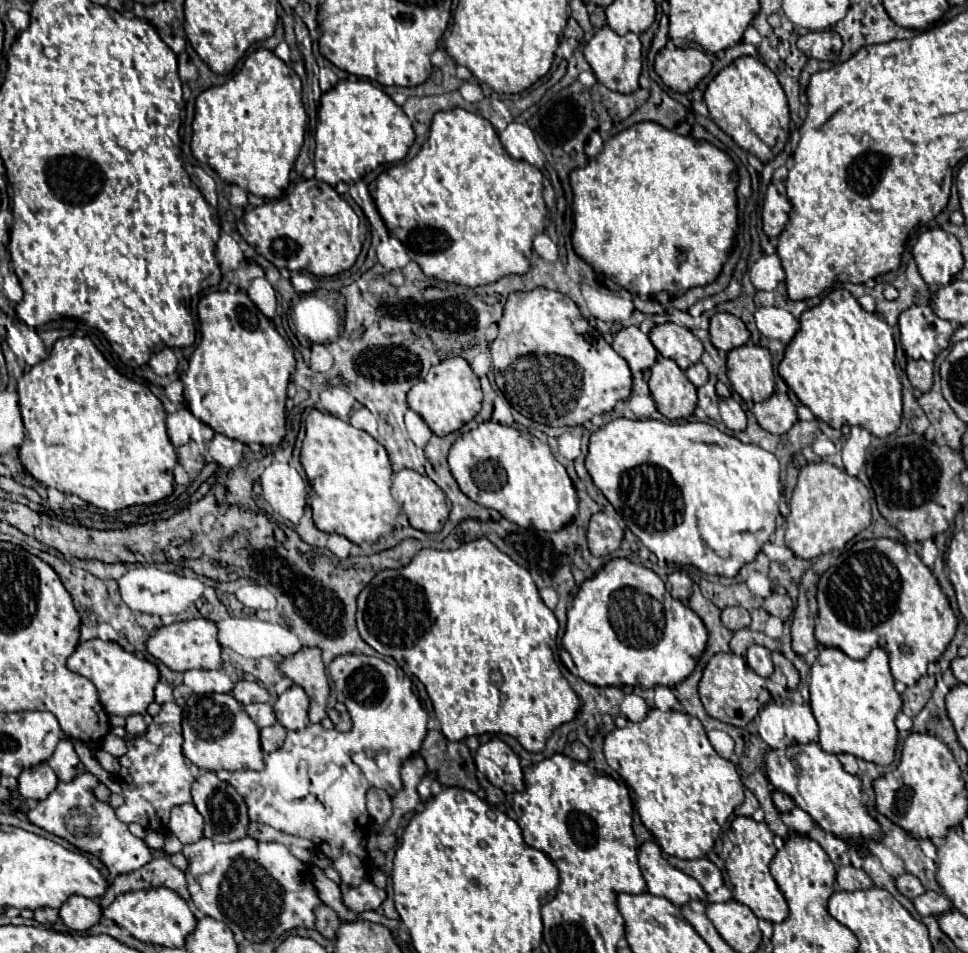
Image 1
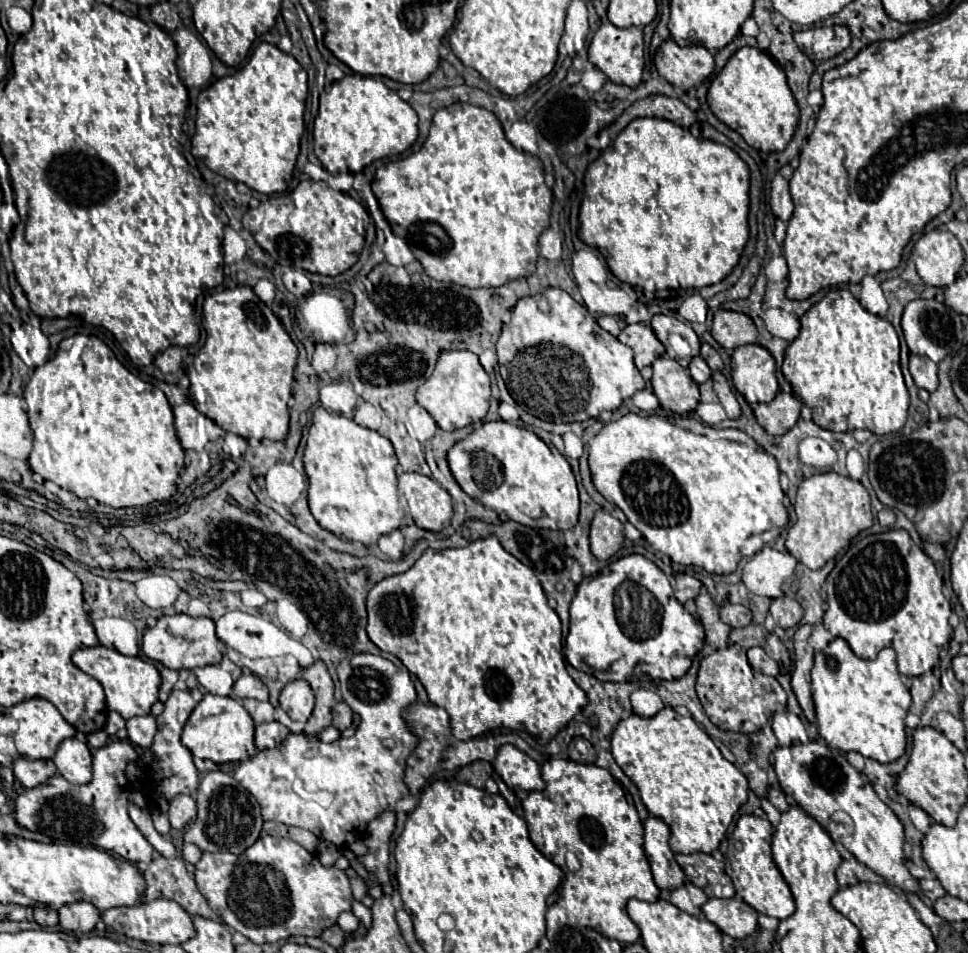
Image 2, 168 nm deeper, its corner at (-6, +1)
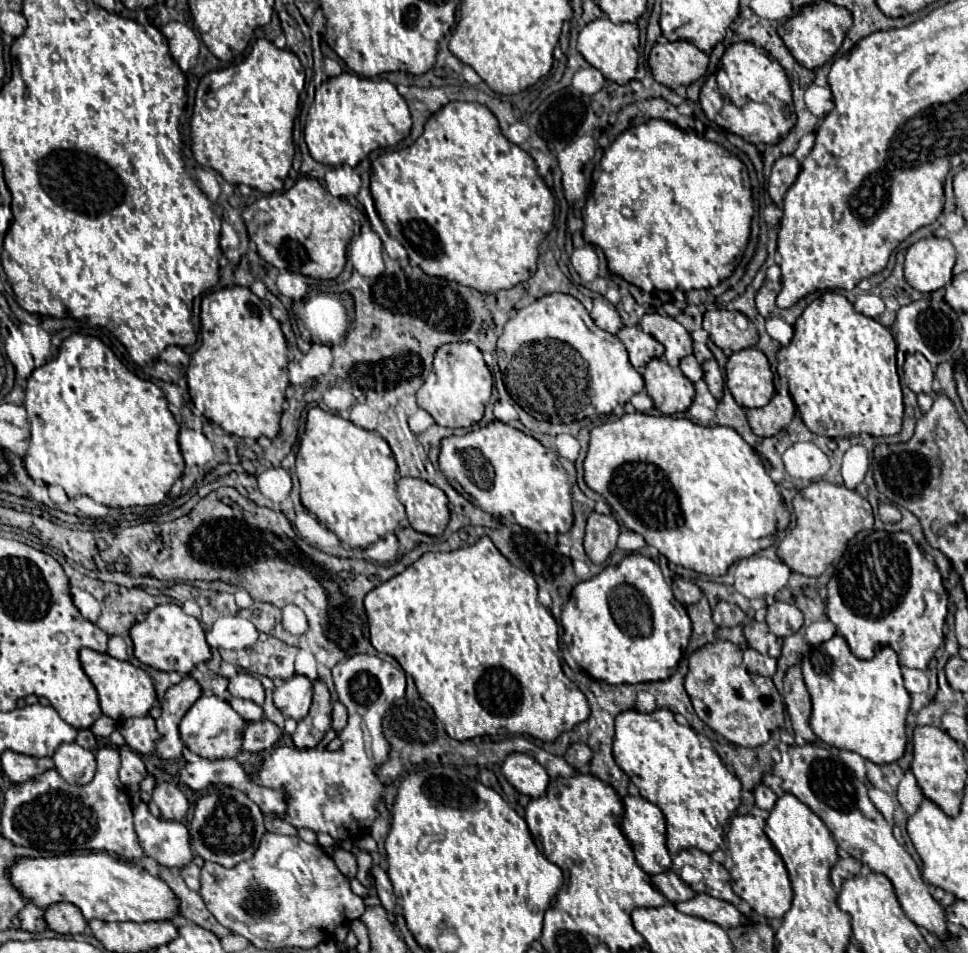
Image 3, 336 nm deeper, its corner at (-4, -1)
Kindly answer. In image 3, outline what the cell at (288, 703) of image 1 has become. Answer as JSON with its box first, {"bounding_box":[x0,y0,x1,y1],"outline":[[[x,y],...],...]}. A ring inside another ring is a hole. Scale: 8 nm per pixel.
{"bounding_box":[274,676,312,720],"outline":[[[292,676],[274,690],[276,708],[294,720],[302,720],[312,704],[312,682],[306,676]]]}

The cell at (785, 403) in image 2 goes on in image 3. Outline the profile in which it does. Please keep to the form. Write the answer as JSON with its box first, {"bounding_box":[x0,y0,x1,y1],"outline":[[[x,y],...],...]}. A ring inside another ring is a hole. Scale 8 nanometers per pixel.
{"bounding_box":[746,394,796,436],"outline":[[[774,394],[764,408],[746,410],[746,416],[756,436],[774,436],[776,432],[780,432],[792,422],[794,412],[796,412],[796,406],[790,396]]]}

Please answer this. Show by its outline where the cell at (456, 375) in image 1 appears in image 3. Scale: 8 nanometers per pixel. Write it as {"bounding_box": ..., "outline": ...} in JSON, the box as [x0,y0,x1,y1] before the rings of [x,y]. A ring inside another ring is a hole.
{"bounding_box":[418,342,492,428],"outline":[[[472,342],[444,344],[434,354],[434,368],[418,390],[418,406],[424,408],[440,426],[470,428],[484,416],[484,406],[492,396],[492,372],[482,352]]]}

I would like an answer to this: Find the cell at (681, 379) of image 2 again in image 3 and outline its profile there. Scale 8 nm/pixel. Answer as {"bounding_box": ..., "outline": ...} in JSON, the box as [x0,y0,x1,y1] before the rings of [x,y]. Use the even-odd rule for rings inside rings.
{"bounding_box":[644,358,694,414],"outline":[[[652,358],[644,368],[646,392],[662,414],[682,414],[694,400],[694,384],[662,358]]]}

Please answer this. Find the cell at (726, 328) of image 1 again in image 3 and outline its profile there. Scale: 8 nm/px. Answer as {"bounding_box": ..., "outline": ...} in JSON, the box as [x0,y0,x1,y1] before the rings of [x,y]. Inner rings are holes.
{"bounding_box":[704,308,758,354],"outline":[[[722,308],[708,310],[704,314],[704,330],[708,332],[710,340],[726,354],[756,346],[758,342],[758,332],[752,322],[748,322],[746,328],[738,328],[736,314]]]}

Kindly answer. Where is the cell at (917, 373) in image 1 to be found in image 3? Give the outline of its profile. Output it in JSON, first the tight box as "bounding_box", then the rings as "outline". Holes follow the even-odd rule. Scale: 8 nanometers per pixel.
{"bounding_box":[904,354,934,396],"outline":[[[908,354],[904,362],[904,380],[906,386],[912,392],[924,392],[928,396],[934,394],[932,390],[932,378],[934,378],[934,368],[922,354]]]}

